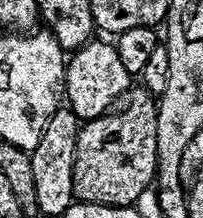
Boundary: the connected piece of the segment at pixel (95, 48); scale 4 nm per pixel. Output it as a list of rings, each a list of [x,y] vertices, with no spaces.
[[[100,39],[89,41],[72,50],[65,66],[64,100],[67,107],[77,116],[78,122],[84,123],[108,113],[124,98],[131,88],[131,74],[119,60],[116,44]]]

